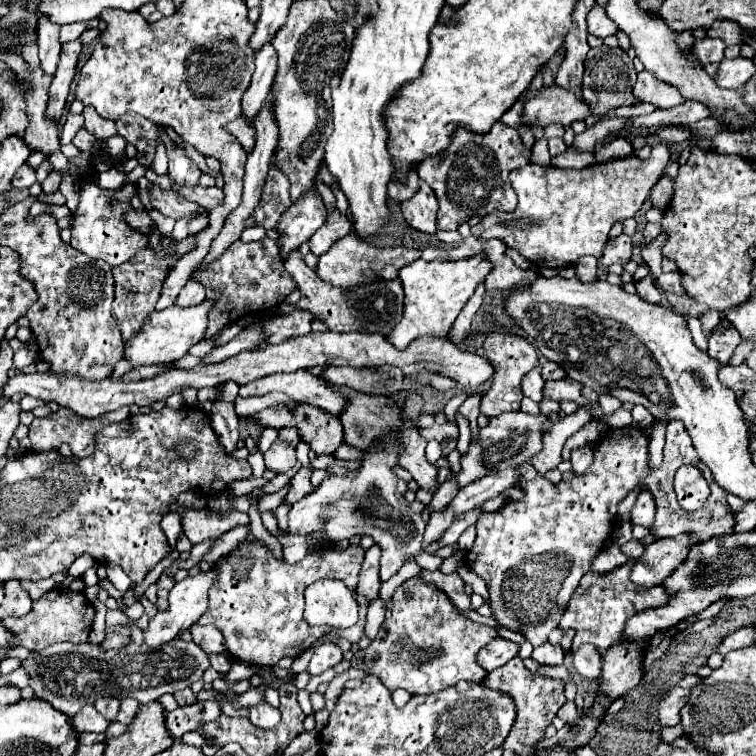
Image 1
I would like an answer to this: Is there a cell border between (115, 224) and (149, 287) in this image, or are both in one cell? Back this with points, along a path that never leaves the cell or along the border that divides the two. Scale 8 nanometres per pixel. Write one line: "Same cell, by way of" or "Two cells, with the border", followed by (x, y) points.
Two cells, with the border (113, 268), (122, 265), (122, 263), (130, 262), (130, 259), (133, 259), (134, 255), (137, 255), (138, 251), (146, 247), (149, 242)

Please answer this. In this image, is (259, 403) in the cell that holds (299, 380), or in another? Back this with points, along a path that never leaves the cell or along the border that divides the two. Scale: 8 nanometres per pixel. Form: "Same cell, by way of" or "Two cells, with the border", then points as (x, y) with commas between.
Two cells, with the border (239, 396), (248, 398), (253, 396), (264, 396), (270, 392), (279, 391), (282, 393), (286, 393), (288, 397), (291, 397), (296, 402)

